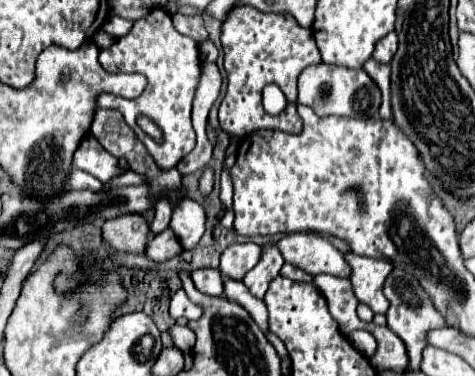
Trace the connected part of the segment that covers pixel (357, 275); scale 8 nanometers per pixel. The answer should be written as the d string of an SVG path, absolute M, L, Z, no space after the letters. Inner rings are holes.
M348 253L346 261L352 267L350 281L354 285L354 293L360 303L372 307L374 313L388 311L388 299L382 293L386 277L392 273L394 265L386 259L370 259L356 253Z

